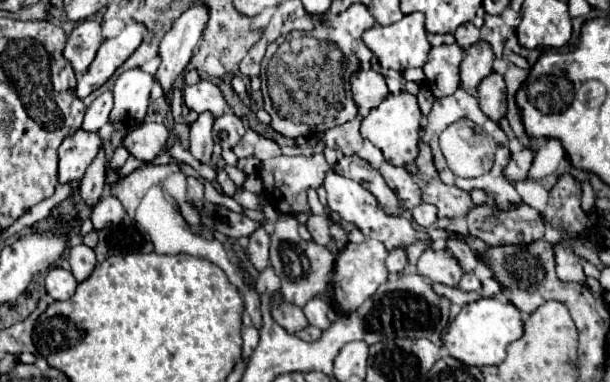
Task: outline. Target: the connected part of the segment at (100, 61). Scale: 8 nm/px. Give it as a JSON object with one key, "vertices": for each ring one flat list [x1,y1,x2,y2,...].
{"vertices":[[133,21,133,23,127,23,127,27,117,37,105,39,89,71,81,75,77,81,77,89,75,89,77,97,85,99,89,93,99,89,125,63,125,59,141,45,145,31,147,27,143,23]]}

